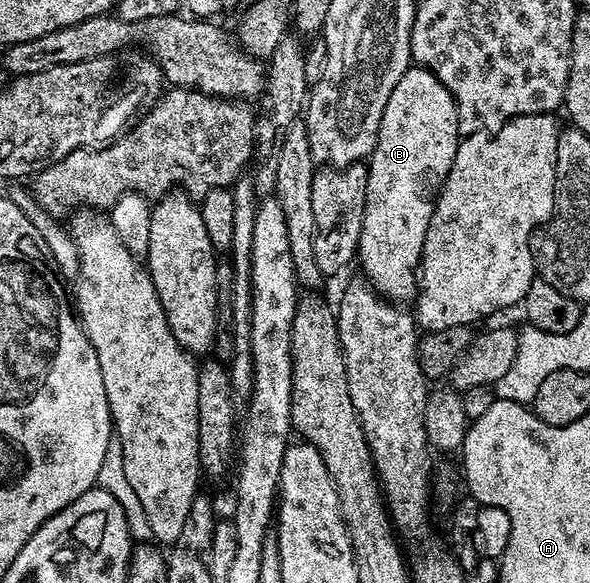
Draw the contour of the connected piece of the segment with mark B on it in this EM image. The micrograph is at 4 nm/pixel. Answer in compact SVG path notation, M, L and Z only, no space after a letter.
M409 67L405 75L393 87L389 103L385 103L385 115L381 115L381 127L375 150L367 165L367 198L365 219L361 223L361 239L357 265L363 268L362 276L381 297L392 303L407 303L416 296L419 261L423 258L425 231L429 231L429 219L433 215L439 186L453 167L457 147L461 140L459 116L453 95L427 69Z

